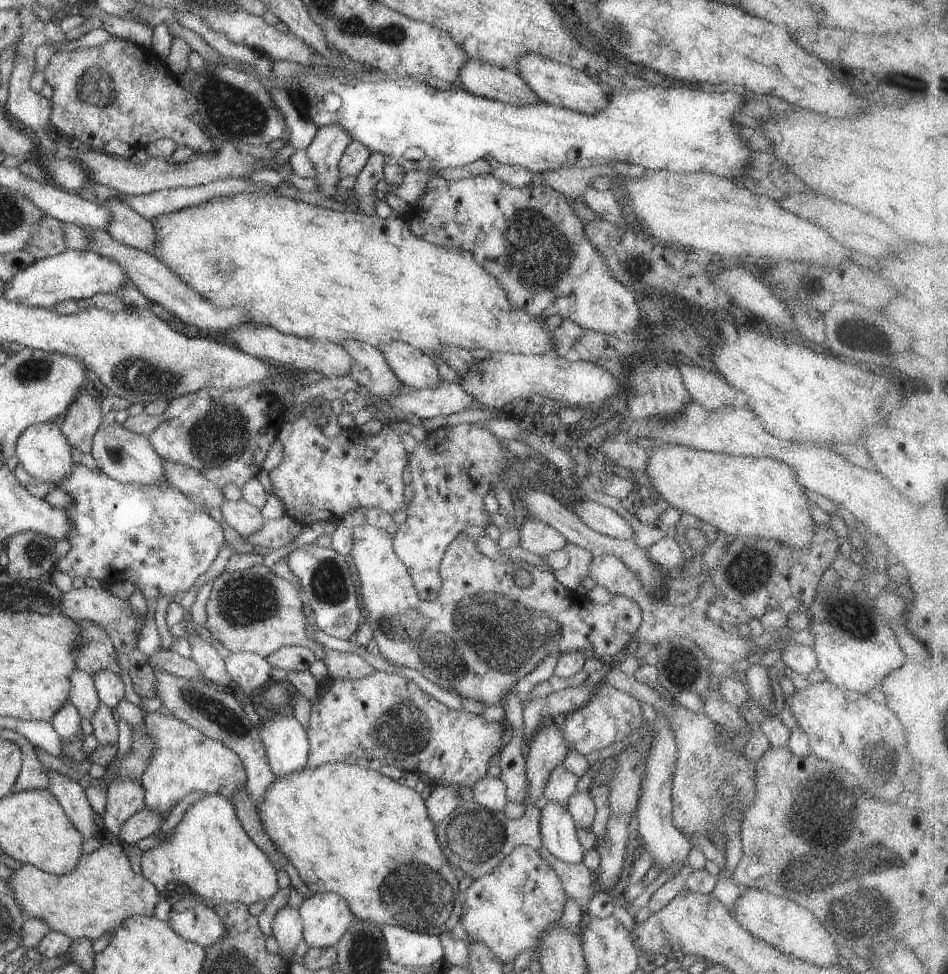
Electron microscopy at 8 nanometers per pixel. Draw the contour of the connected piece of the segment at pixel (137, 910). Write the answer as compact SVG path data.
M100 844L89 854L81 853L70 873L54 875L33 865L21 865L6 881L23 913L45 921L51 931L63 933L72 941L80 936L90 941L104 932L112 936L117 925L130 916L153 916L153 907L161 898L153 884L133 873L125 848L117 844Z

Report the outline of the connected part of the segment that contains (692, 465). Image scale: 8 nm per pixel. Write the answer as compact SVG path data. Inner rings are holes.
M659 443L651 447L644 468L651 488L659 497L682 514L687 513L700 521L711 524L731 537L765 537L802 549L809 544L814 531L814 522L807 508L812 503L803 494L795 473L786 464L767 455L758 457L726 455L700 451L675 443Z

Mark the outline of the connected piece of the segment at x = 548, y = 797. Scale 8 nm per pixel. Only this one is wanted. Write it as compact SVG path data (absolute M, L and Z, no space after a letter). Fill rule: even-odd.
M562 763L556 764L544 786L542 800L558 802L565 807L570 796L576 791L575 784L578 779L579 773L568 771Z

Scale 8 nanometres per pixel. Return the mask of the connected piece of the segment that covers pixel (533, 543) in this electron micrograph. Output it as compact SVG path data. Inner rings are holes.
M524 517L518 522L520 547L543 558L557 549L564 549L566 538L551 525L539 519Z

